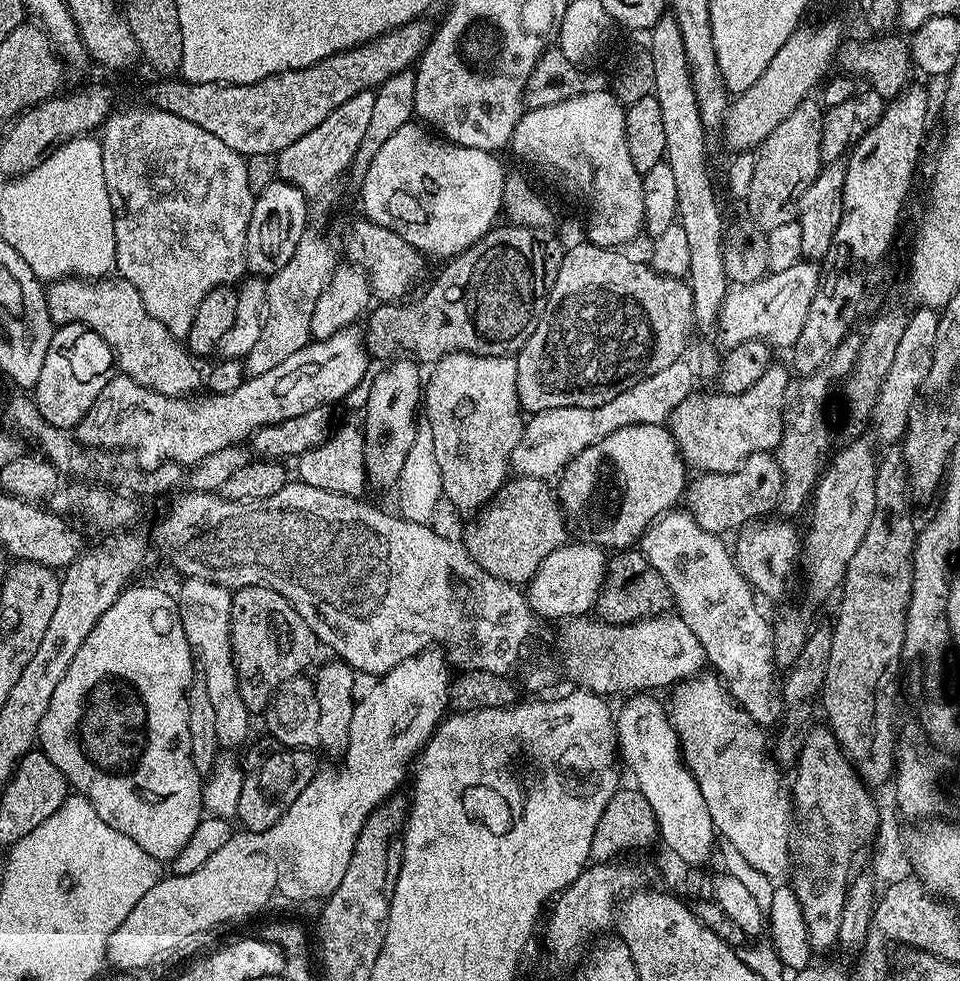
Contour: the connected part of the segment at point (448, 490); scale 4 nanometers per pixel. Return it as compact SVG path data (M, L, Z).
M452 352L431 365L429 372L432 373L429 376L427 373L422 388L422 412L428 415L426 427L434 438L443 499L464 512L475 513L483 509L509 479L512 451L524 433L526 420L516 389L516 361L512 356L475 356L469 352Z

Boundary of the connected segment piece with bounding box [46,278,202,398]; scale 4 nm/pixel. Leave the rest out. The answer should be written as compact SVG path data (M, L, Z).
M65 278L46 288L48 313L53 325L84 324L94 329L110 346L114 364L134 382L167 396L191 397L202 388L202 372L195 368L193 357L177 336L170 334L158 318L146 310L142 294L123 278L104 278L99 282L83 278Z

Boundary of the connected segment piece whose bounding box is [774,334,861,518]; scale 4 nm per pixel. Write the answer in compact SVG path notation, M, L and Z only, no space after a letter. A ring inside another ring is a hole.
M850 334L840 343L839 352L822 370L814 371L808 376L789 379L788 389L784 395L784 433L780 444L774 450L784 479L778 505L781 517L792 518L790 516L798 515L803 508L805 511L812 493L816 491L816 482L820 479L822 461L825 459L824 451L832 440L831 434L828 433L828 420L824 417L824 407L828 404L828 387L831 386L832 380L839 381L852 369L860 349L860 341L859 335Z

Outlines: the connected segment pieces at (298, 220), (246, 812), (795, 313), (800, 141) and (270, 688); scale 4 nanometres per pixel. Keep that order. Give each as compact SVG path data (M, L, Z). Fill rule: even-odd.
M277 179L266 186L256 196L254 210L250 214L250 226L246 238L246 254L248 255L248 272L257 277L273 276L290 258L294 258L294 250L298 250L298 242L305 228L310 223L309 197L304 195L293 184Z
M264 738L261 744L254 745L245 754L244 760L242 756L244 777L236 816L247 831L261 832L274 826L274 822L278 822L278 818L282 818L282 814L294 806L294 798L298 798L298 794L302 794L302 790L306 790L306 786L310 786L316 777L318 763L312 755L311 751L287 748L274 739Z
M801 262L790 266L790 270L768 272L757 284L742 284L729 291L720 307L719 331L724 331L725 349L738 346L742 342L762 340L773 349L791 349L792 344L802 334L806 314L810 314L810 301L820 281L820 264Z
M816 98L804 100L775 130L755 149L754 178L750 181L750 194L746 207L751 223L765 230L774 226L786 226L796 219L796 207L806 191L820 173L820 143L822 142L822 118L824 108Z
M246 586L232 592L232 653L236 663L236 673L240 679L242 702L246 702L249 713L260 714L267 709L276 688L289 676L299 676L313 667L312 659L316 656L318 641L314 630L306 626L306 621L282 594L270 590L266 586Z

